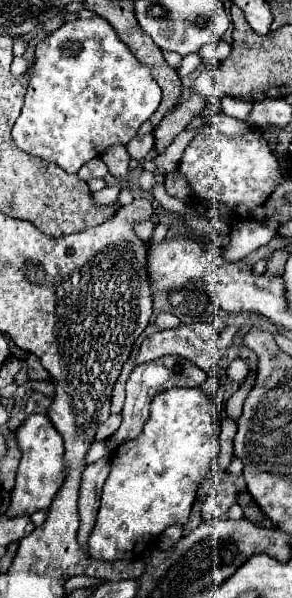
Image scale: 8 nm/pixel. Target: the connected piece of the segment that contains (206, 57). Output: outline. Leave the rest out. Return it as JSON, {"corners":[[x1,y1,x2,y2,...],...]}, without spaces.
{"corners":[[220,40,214,44,206,44,200,48,200,58,204,64,220,64,230,56,230,44]]}

